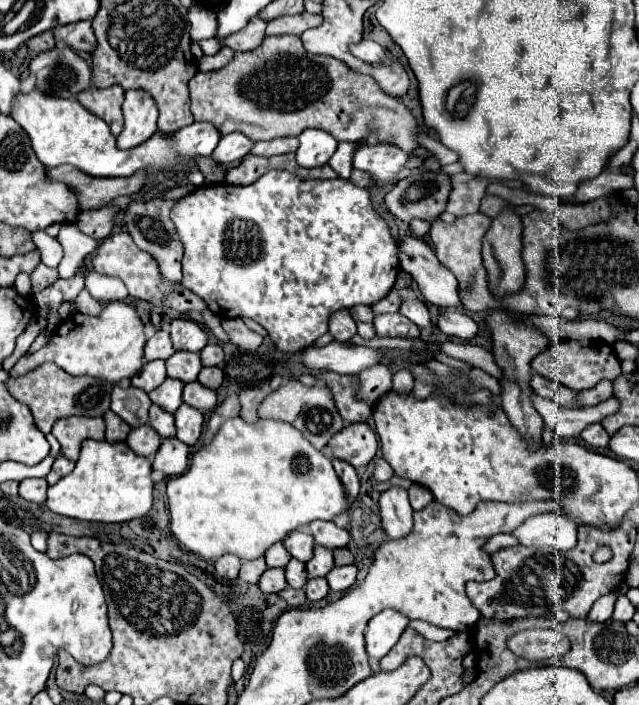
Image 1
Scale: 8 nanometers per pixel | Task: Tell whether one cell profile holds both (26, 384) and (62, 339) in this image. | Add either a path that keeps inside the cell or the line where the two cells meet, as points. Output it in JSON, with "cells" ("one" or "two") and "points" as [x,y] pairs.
{"cells":"two","points":[[10,376],[20,377],[36,369],[36,366],[46,362],[53,362],[71,375],[88,375],[103,378],[105,381],[110,381],[115,385]]}

